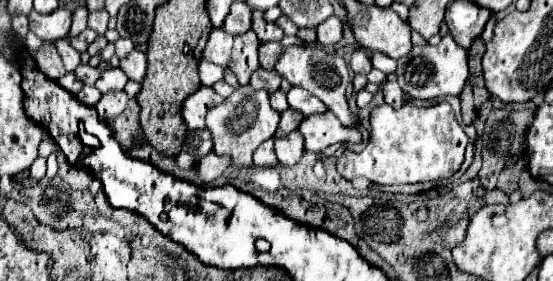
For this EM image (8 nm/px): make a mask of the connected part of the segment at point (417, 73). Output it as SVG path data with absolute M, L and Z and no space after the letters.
M452 35L442 37L442 41L436 47L432 47L428 43L426 45L414 45L410 49L410 53L398 61L396 77L398 77L400 89L412 99L440 99L440 97L448 97L448 95L460 95L460 91L466 83L466 77L468 77L468 53L460 45L456 45Z

